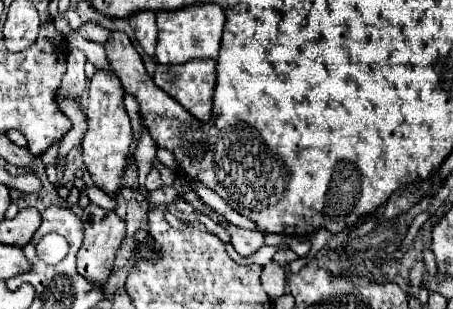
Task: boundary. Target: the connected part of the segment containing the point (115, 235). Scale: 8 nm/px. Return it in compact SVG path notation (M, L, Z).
M88 205L82 211L82 223L84 223L84 241L78 251L78 273L102 289L112 271L116 251L120 249L120 243L126 235L126 223L114 211L100 209L96 205Z

